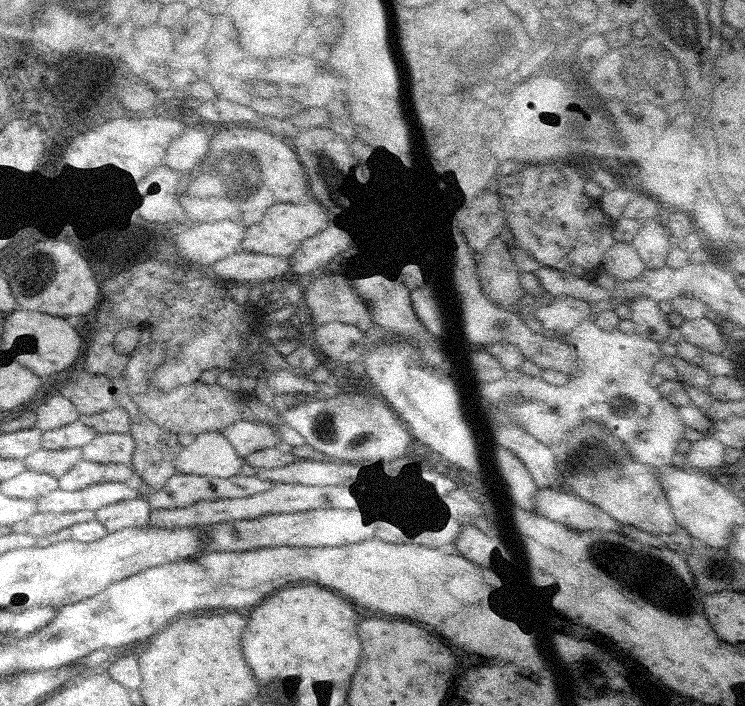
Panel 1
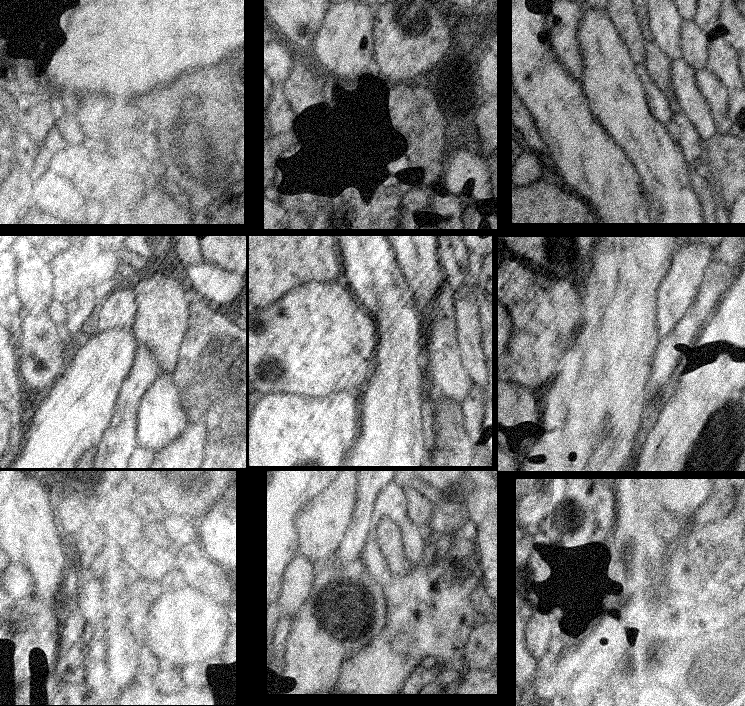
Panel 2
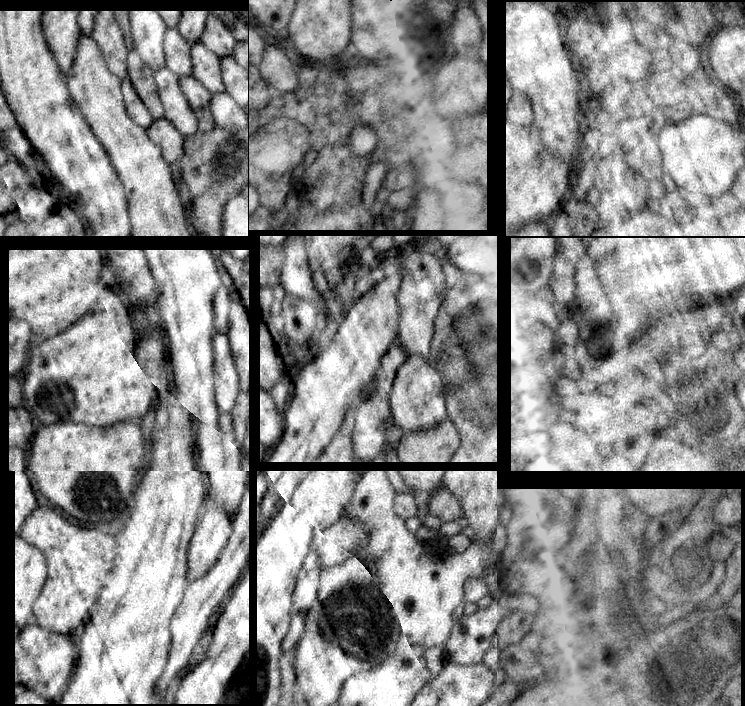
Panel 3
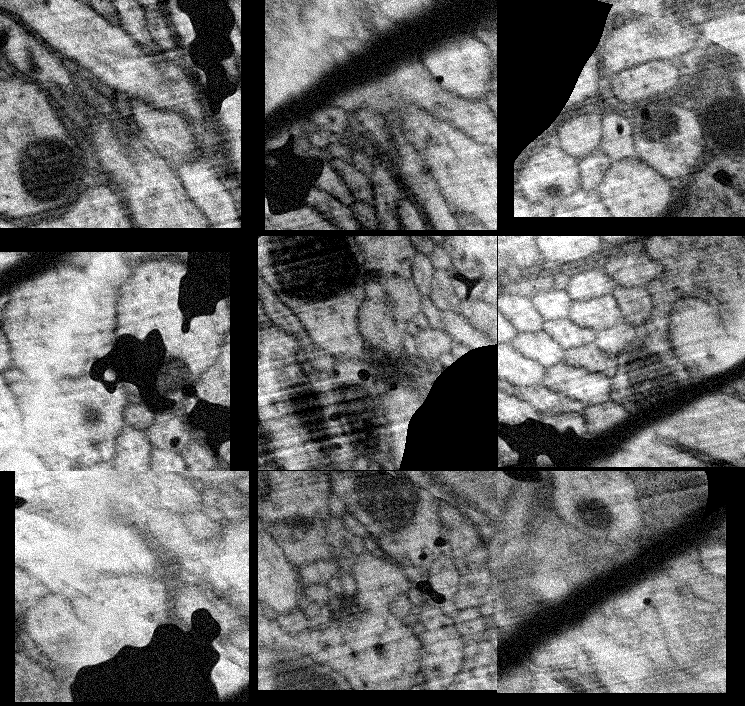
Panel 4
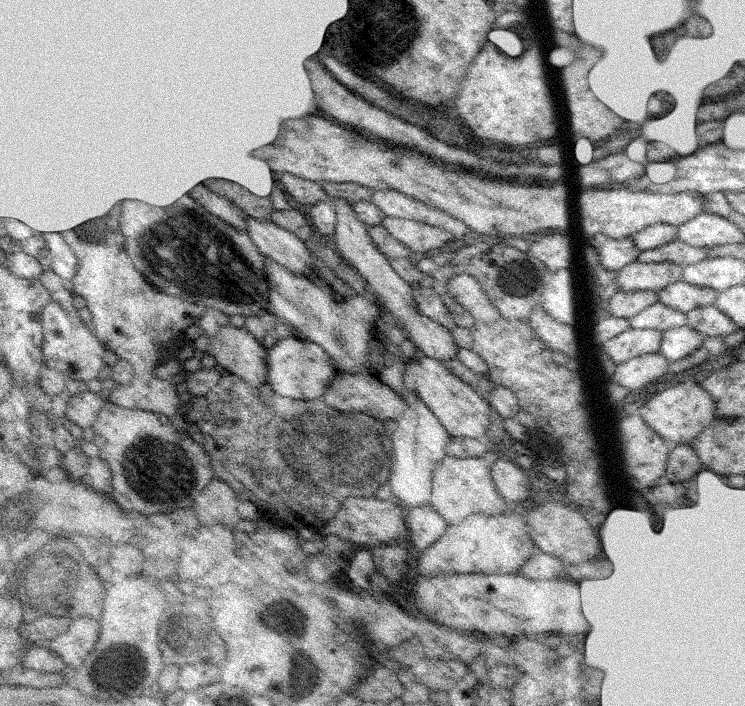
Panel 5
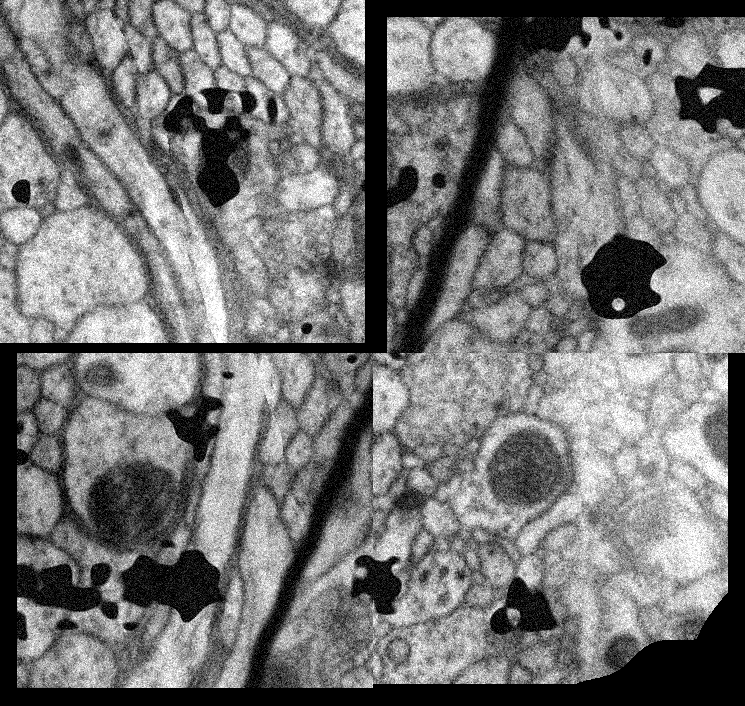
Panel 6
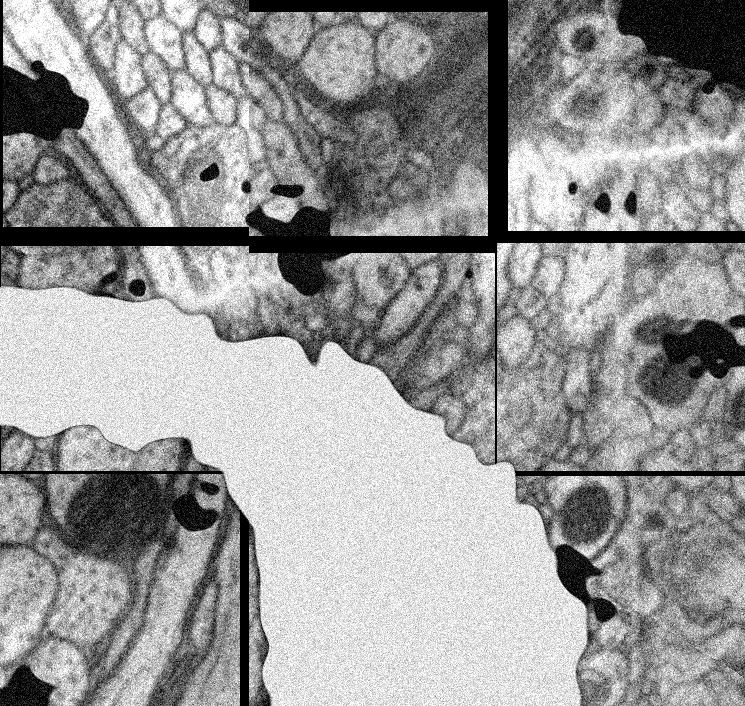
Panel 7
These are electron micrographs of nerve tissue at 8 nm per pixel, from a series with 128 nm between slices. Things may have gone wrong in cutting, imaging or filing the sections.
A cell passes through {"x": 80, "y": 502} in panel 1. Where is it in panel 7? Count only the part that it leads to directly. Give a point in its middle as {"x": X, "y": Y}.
{"x": 187, "y": 97}

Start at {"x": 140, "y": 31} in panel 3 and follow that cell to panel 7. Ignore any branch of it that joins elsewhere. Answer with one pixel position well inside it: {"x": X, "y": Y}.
{"x": 166, "y": 40}

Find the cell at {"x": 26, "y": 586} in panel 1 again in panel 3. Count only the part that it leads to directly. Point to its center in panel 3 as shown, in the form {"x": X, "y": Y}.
{"x": 184, "y": 271}

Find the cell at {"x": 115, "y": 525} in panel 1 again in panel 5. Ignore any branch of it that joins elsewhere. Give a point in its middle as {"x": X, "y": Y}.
{"x": 615, "y": 254}

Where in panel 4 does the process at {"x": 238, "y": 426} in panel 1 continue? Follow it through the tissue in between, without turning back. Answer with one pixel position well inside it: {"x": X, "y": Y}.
{"x": 408, "y": 80}

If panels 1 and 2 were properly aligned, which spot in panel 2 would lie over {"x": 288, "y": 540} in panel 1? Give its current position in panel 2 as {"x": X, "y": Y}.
{"x": 413, "y": 308}

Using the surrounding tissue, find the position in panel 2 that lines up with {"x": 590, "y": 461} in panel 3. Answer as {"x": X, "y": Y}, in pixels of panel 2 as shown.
{"x": 91, "y": 218}

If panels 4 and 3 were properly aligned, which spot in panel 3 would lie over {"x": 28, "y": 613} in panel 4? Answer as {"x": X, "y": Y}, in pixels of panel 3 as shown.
{"x": 461, "y": 67}

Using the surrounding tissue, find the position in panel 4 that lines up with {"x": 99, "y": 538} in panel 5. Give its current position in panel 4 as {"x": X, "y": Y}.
{"x": 642, "y": 660}

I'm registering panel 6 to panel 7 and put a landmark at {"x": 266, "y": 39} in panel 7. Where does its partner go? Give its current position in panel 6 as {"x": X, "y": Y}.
{"x": 299, "y": 9}

